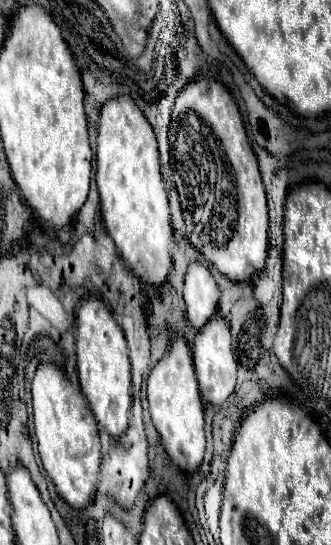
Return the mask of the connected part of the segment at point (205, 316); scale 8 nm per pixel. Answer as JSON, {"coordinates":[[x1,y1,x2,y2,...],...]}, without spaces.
{"coordinates":[[190,262,184,278,184,302,188,320,194,328,202,328,218,310,218,284,202,262]]}

